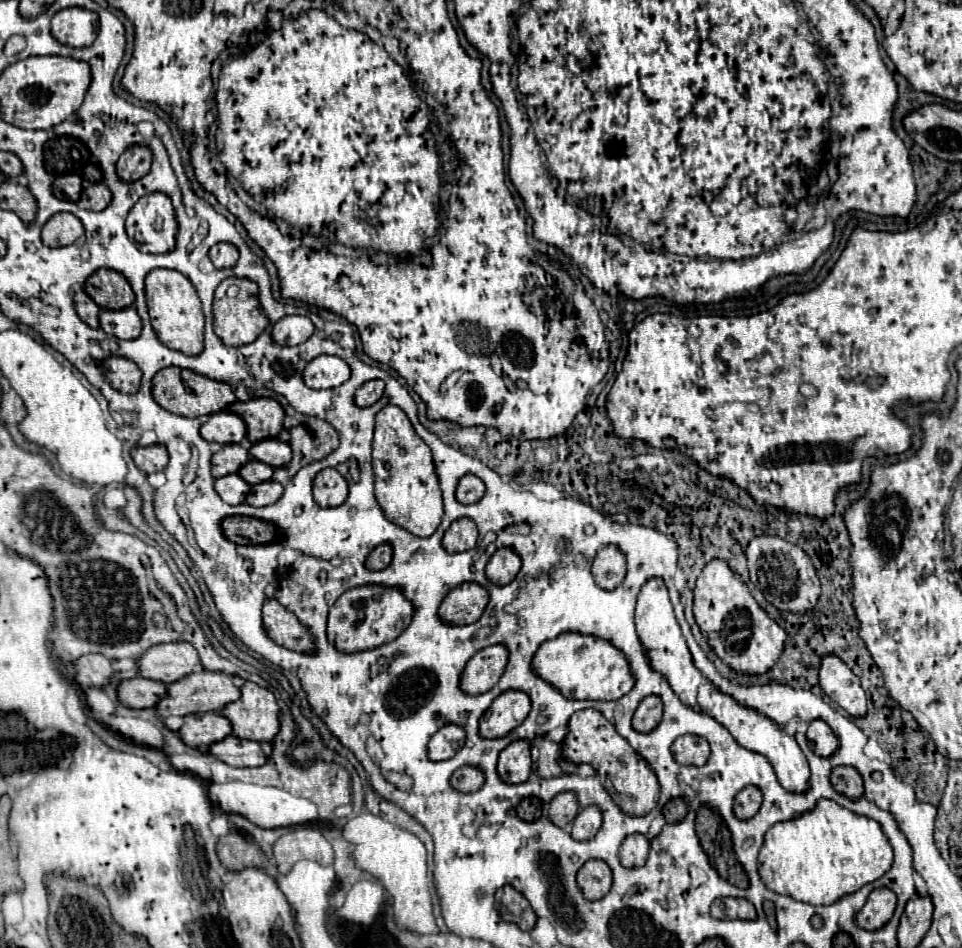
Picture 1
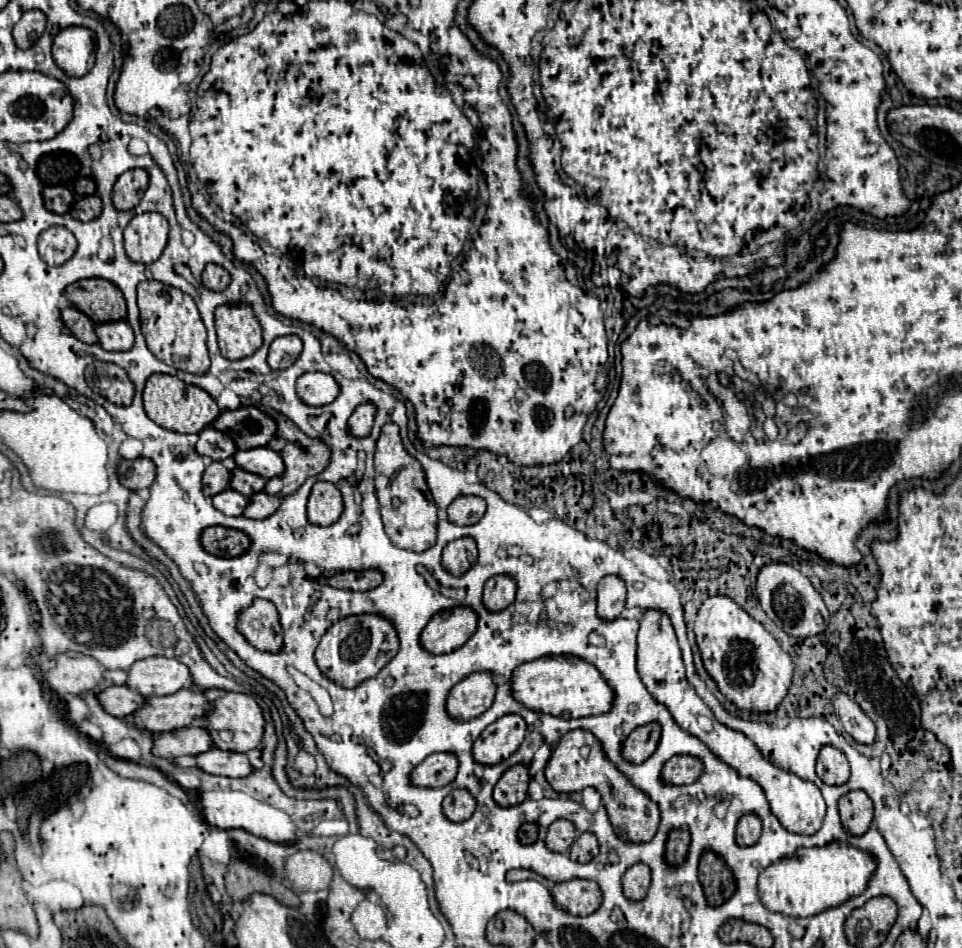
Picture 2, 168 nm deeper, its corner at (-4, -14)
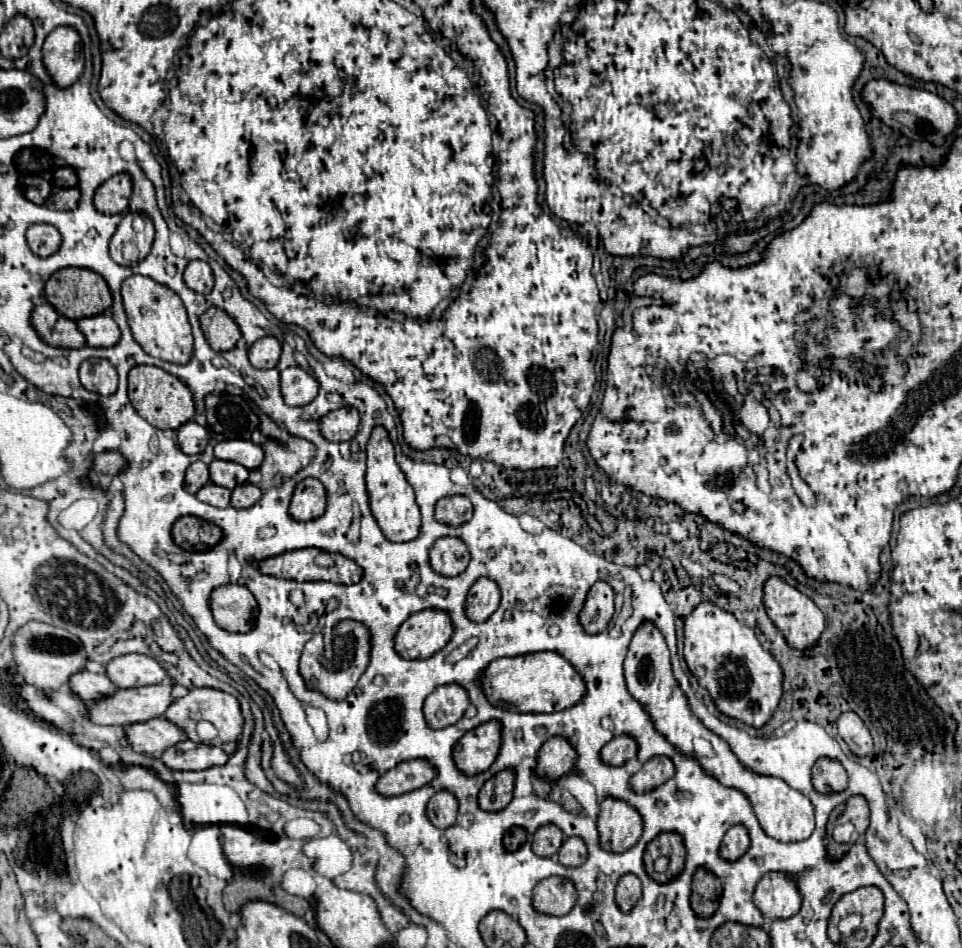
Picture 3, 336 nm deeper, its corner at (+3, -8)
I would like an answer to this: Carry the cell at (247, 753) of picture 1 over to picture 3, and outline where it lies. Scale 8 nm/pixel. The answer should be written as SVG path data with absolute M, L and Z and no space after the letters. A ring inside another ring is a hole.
M186 739L166 749L160 759L172 771L202 771L214 765L224 765L228 761L228 753L224 753L220 747Z

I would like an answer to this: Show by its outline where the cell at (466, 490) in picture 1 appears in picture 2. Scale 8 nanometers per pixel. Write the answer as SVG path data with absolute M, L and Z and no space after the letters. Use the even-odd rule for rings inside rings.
M463 495L463 497L457 497L449 505L447 517L455 525L473 525L485 515L485 509L487 509L485 499L475 497L475 495Z

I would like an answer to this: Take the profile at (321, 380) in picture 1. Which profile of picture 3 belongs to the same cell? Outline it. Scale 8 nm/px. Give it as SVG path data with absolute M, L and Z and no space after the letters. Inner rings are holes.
M288 367L280 373L280 389L286 405L302 407L318 395L318 381L302 367Z

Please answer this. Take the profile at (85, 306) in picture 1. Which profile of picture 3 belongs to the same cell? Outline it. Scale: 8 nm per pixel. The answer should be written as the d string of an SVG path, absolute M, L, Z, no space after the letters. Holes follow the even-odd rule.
M40 303L32 309L30 317L32 327L40 335L44 343L50 347L64 347L64 349L80 349L86 345L86 337L78 331L72 319L60 315L50 303Z

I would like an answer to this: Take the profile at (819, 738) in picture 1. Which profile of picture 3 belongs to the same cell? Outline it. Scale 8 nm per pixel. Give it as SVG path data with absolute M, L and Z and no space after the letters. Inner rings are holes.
M818 759L812 769L812 785L818 793L838 793L846 789L846 769L832 759Z

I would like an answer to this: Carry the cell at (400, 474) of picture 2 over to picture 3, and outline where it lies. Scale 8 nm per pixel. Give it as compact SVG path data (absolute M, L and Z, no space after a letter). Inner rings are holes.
M374 427L370 441L366 445L366 489L370 499L370 511L376 519L378 527L382 529L384 537L390 541L412 541L416 539L420 531L420 509L414 497L414 491L410 483L406 481L404 473L400 471L398 463L394 461L394 445L388 439L388 433L384 427Z

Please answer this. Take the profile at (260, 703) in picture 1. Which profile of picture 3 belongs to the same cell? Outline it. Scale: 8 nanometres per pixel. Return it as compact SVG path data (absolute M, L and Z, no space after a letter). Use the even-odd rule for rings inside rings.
M202 687L202 689L190 689L188 695L180 697L174 701L174 705L170 705L170 709L166 709L164 717L178 725L178 729L182 729L190 741L198 743L200 737L196 733L196 723L198 721L210 721L216 725L218 729L218 737L216 741L222 741L222 743L228 743L228 741L236 741L242 733L242 713L240 713L240 703L236 701L236 697L220 691L220 689L210 689L210 687Z

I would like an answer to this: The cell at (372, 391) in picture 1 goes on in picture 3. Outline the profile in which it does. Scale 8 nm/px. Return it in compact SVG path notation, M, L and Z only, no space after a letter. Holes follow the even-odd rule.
M342 407L342 409L330 411L320 421L322 435L334 443L350 441L356 435L358 425L360 425L360 415L354 407Z

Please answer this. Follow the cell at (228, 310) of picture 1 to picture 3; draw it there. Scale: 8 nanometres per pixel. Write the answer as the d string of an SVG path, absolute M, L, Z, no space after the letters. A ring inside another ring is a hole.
M210 307L206 313L202 313L200 327L208 345L216 353L236 347L238 339L242 337L238 325L222 309L216 309L216 307Z

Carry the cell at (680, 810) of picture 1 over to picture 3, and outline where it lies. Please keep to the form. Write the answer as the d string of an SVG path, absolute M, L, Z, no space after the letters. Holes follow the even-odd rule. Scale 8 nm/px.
M660 833L654 837L644 851L644 869L646 873L656 881L656 883L668 883L674 877L678 877L684 869L684 859L686 859L686 849L684 841L678 833ZM664 855L670 859L666 873L656 873L654 871L654 861Z

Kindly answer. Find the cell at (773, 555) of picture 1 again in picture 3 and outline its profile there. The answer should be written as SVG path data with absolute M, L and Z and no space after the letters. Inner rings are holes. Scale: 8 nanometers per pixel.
M770 577L764 585L764 605L768 617L778 627L778 631L786 637L786 643L790 647L794 647L796 651L806 651L818 643L818 637L824 631L824 613L814 605L810 597L802 595L798 589L790 587L782 579Z

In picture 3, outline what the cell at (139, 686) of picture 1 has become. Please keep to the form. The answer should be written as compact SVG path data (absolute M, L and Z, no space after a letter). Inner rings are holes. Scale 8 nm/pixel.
M80 669L70 677L68 687L72 693L76 693L82 701L96 701L116 691L112 681L104 673L90 673L88 669Z

